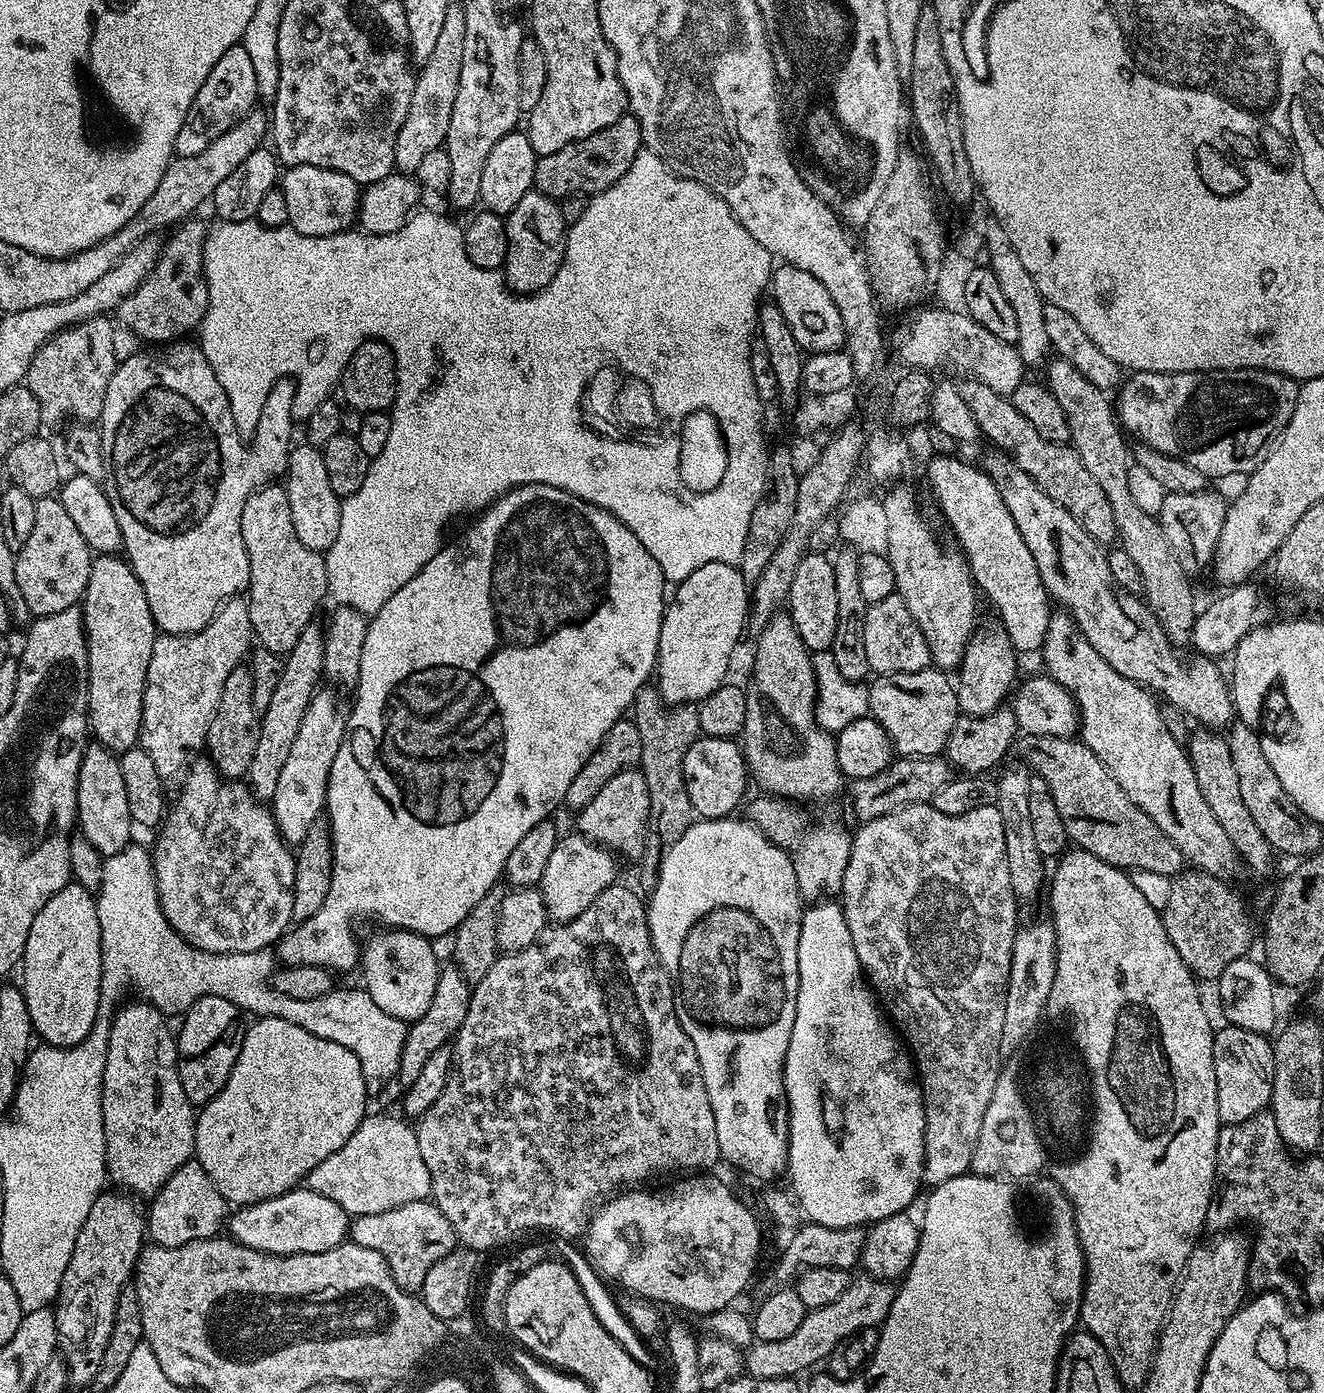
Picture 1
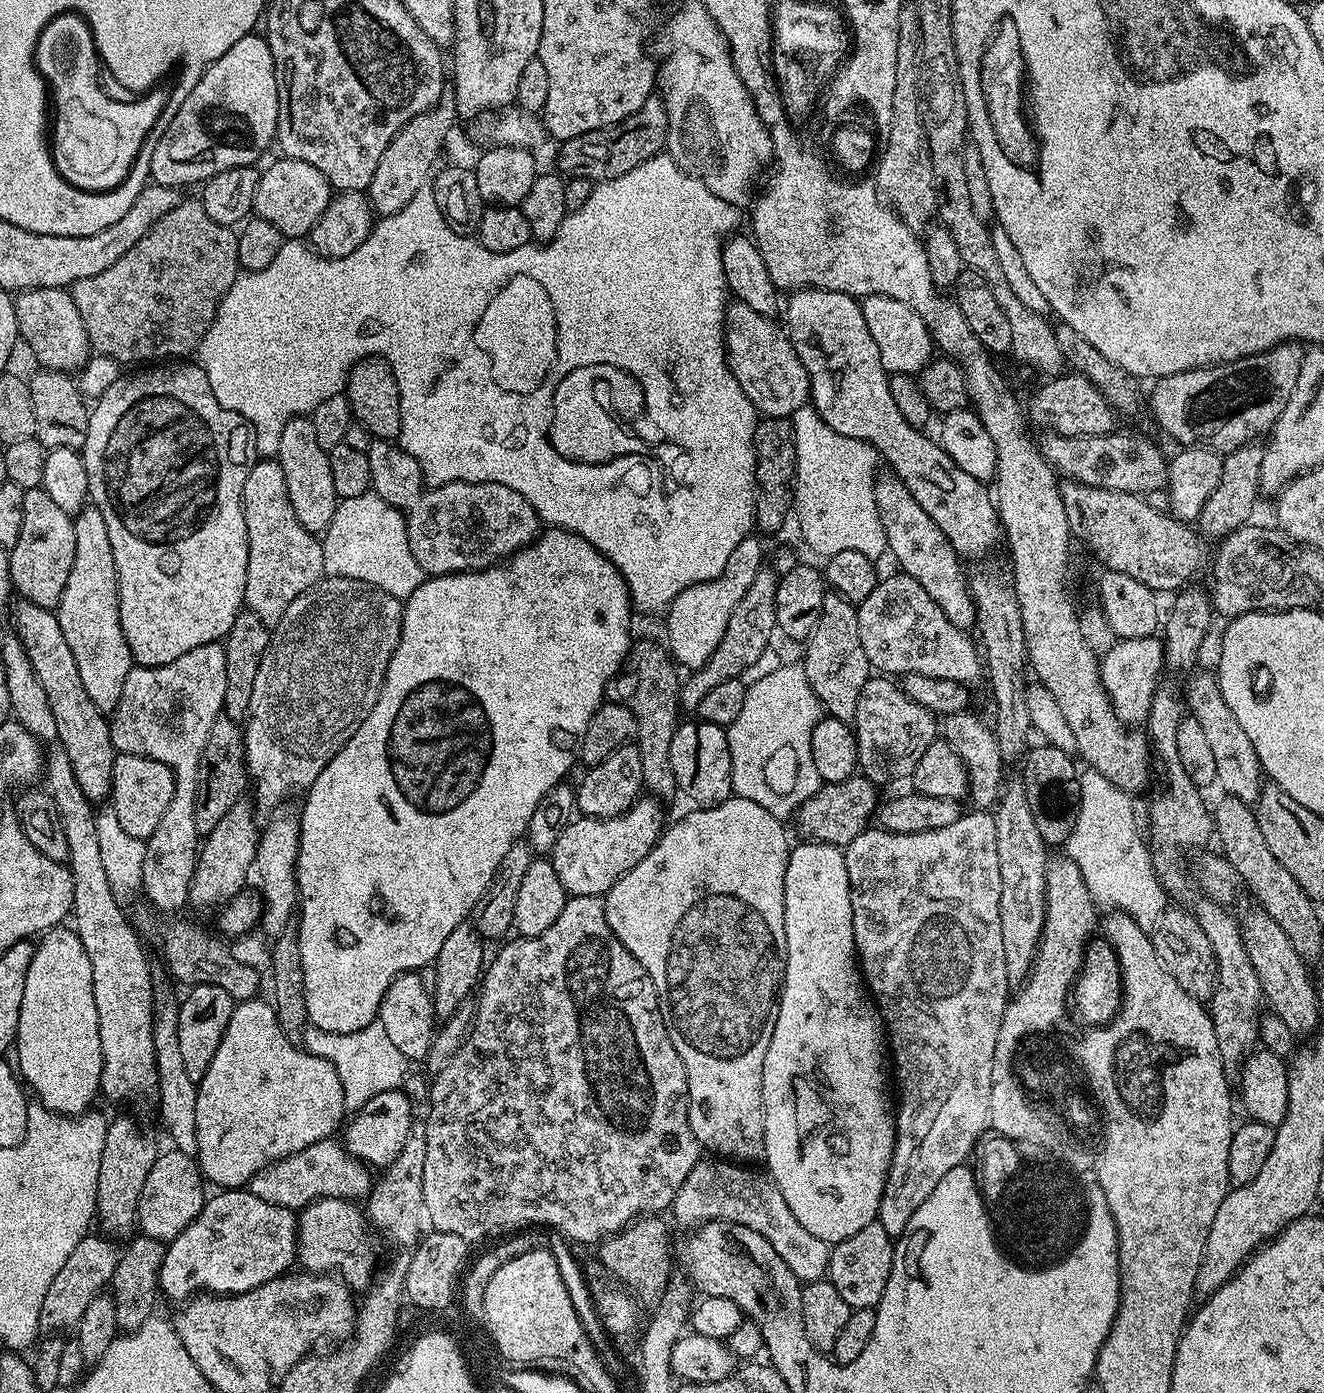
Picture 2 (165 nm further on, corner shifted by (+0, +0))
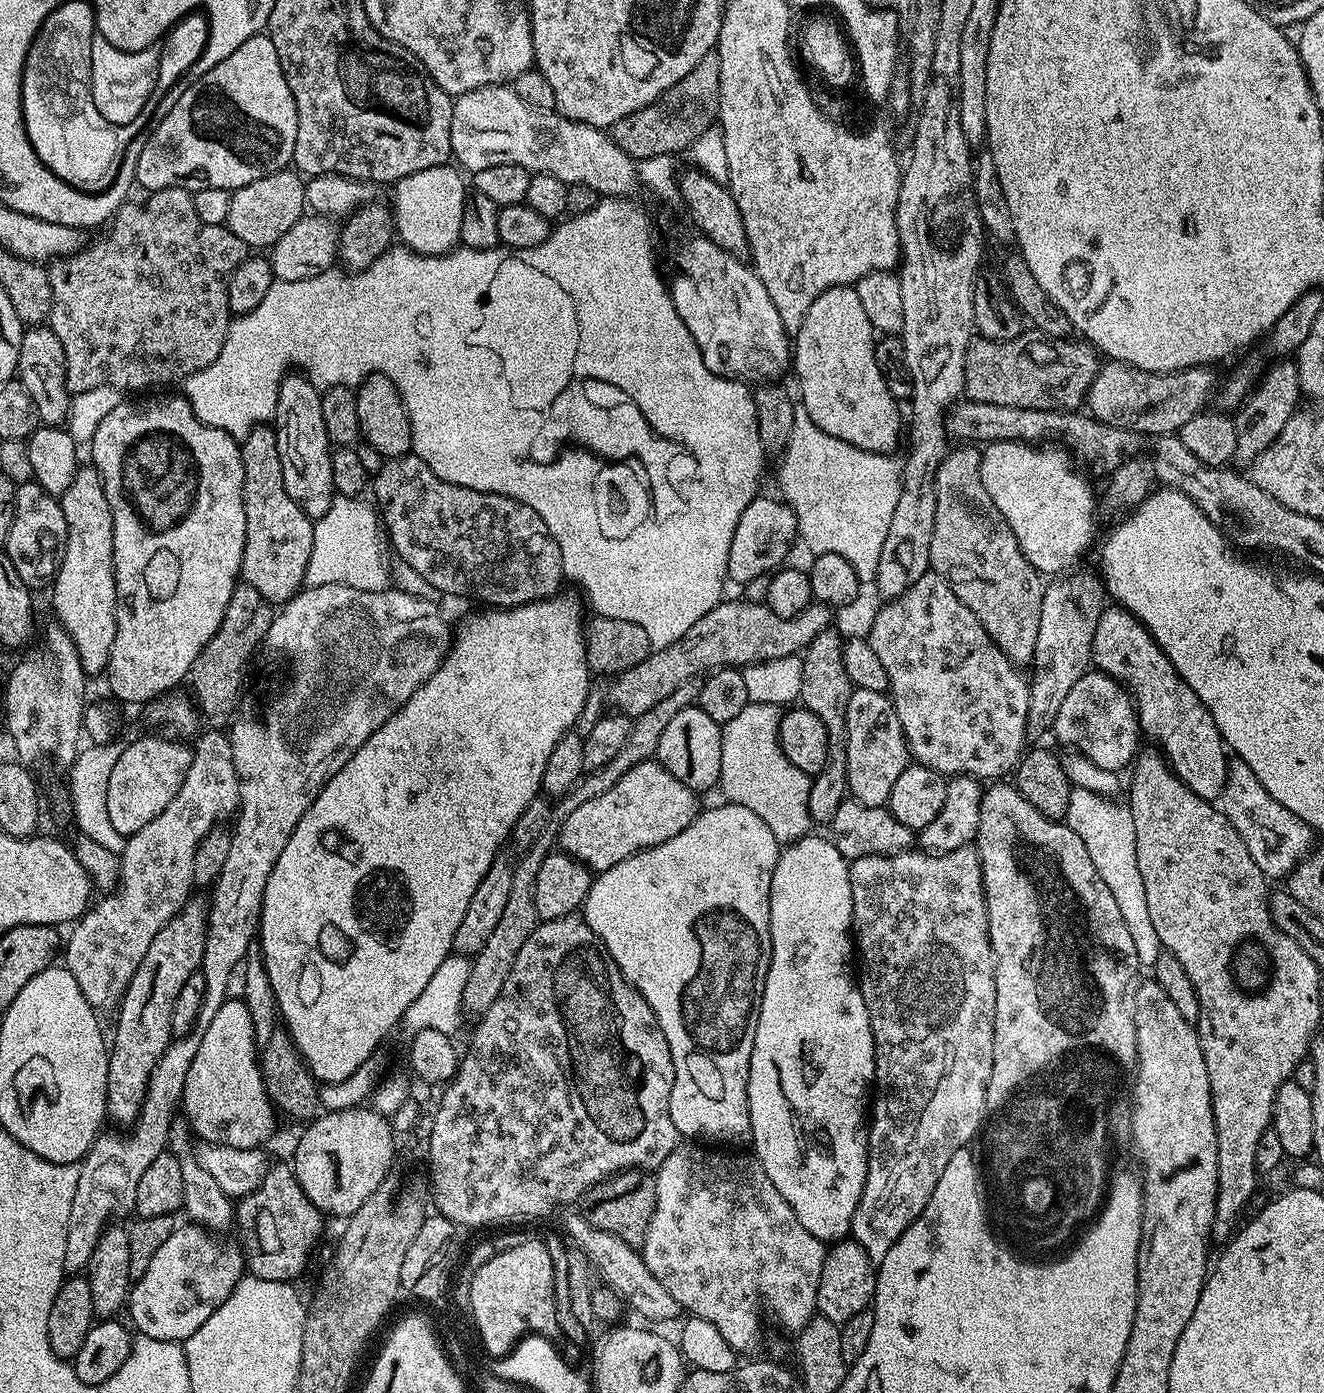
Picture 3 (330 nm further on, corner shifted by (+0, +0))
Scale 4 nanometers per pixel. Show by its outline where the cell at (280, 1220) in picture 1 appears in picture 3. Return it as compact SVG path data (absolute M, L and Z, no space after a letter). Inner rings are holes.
M188 1222L185 1225L185 1228L184 1225L178 1226L170 1238L158 1246L154 1258L150 1258L150 1266L146 1266L146 1274L133 1283L132 1291L128 1293L126 1313L132 1319L131 1327L141 1336L177 1342L188 1340L190 1334L194 1334L194 1330L198 1330L198 1326L202 1326L202 1322L206 1322L206 1318L210 1318L210 1314L214 1314L214 1310L218 1310L218 1306L230 1298L236 1283L245 1275L246 1261L239 1243L220 1240L224 1238L217 1238L199 1224Z

